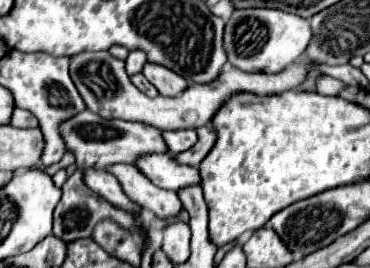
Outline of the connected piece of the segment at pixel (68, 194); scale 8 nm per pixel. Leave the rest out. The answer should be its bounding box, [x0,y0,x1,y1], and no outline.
[53,173,135,243]

